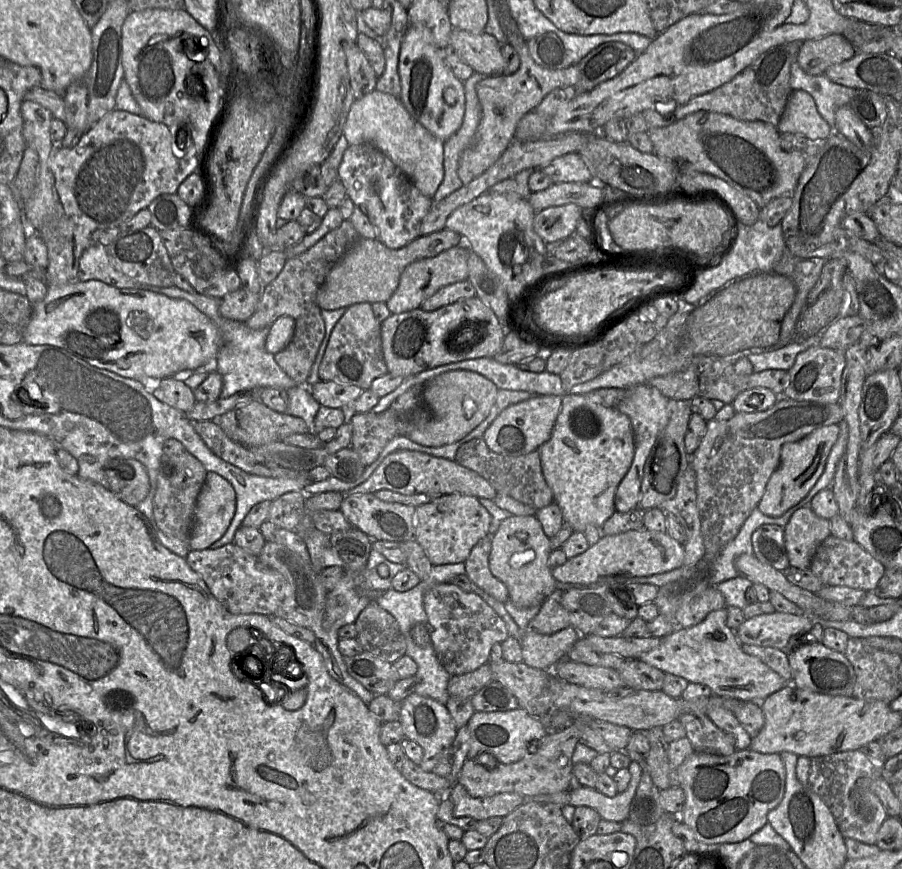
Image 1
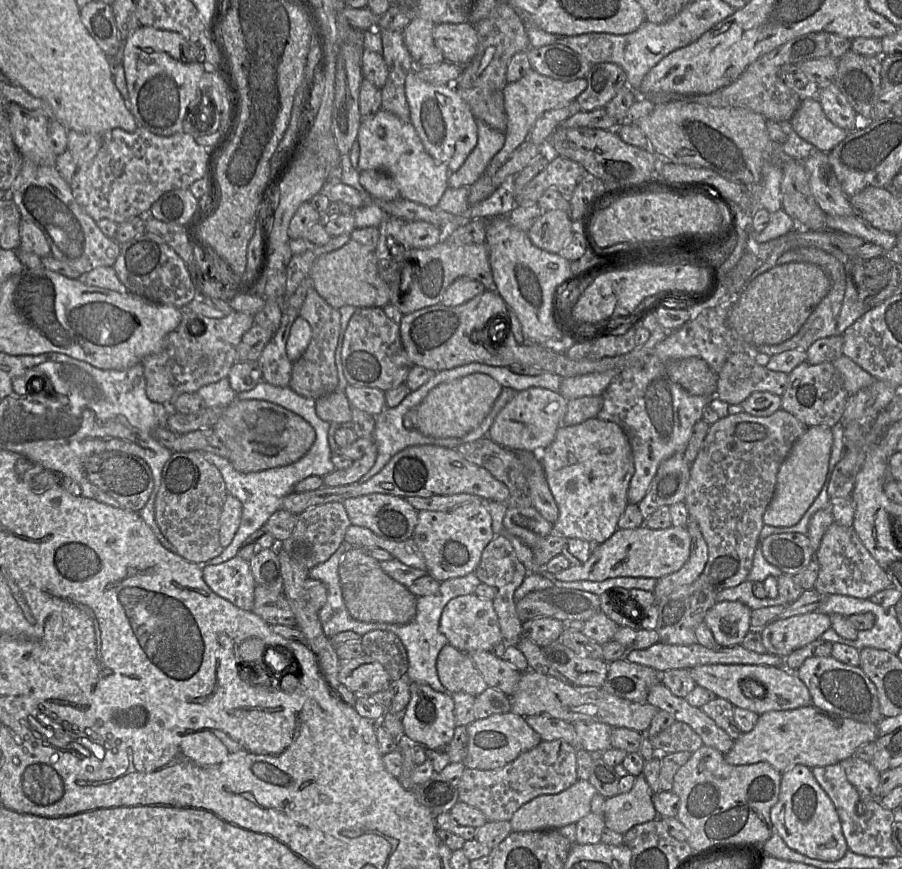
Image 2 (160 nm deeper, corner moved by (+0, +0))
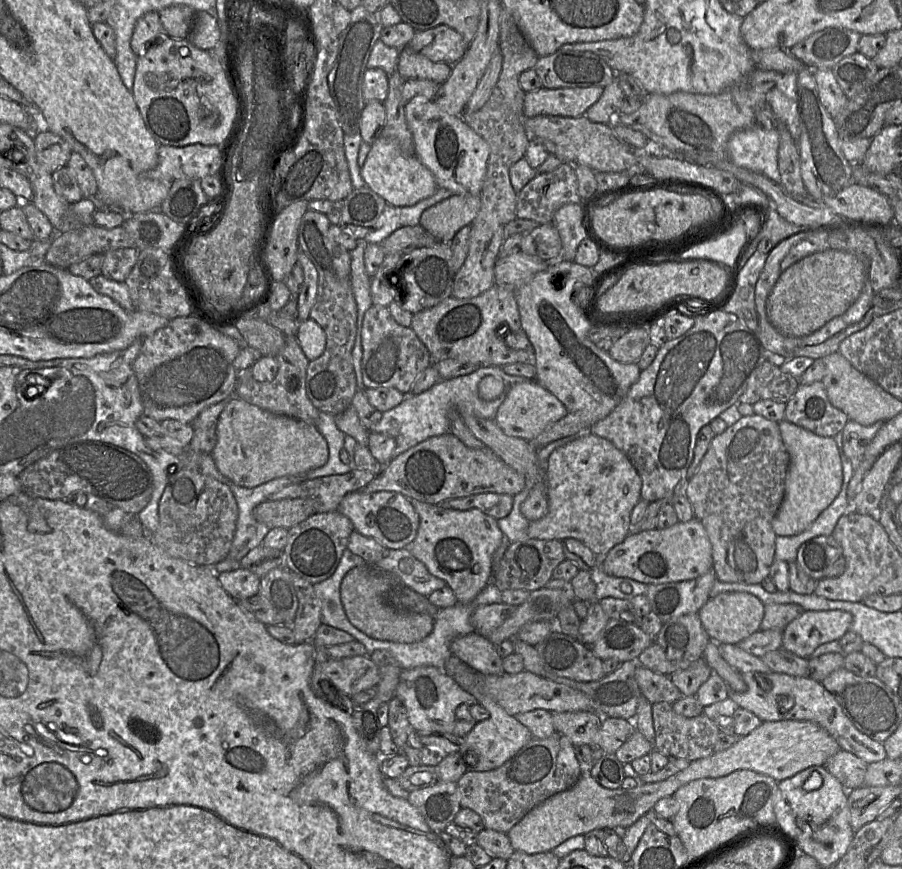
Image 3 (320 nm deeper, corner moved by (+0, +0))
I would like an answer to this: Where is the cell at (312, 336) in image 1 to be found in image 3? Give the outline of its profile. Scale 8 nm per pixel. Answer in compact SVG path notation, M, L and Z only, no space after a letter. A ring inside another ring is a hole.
M308 209L305 214L302 216L299 230L298 230L298 245L299 248L308 256L308 258L313 262L315 265L317 272L318 272L318 290L317 290L317 297L316 302L313 305L309 318L315 320L325 331L326 334L326 348L324 353L317 359L312 360L309 362L307 367L307 378L306 378L306 388L307 388L307 395L313 405L318 408L321 412L330 413L332 415L338 415L343 413L346 409L348 409L351 406L351 402L355 394L359 389L364 389L359 386L358 384L358 378L354 367L354 361L353 361L353 349L356 344L356 338L357 338L357 320L358 320L358 308L357 303L355 300L355 296L352 289L352 283L351 283L351 254L350 251L343 248L341 245L336 243L333 239L330 238L329 233L329 227L331 226L331 222L329 221L326 214L323 214L321 212L313 211Z

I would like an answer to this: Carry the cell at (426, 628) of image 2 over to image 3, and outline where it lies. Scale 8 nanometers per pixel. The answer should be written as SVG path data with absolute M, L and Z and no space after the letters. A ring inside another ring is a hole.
M490 581L485 588L477 595L471 604L462 604L458 602L454 606L439 608L435 618L432 632L414 643L398 643L387 641L383 646L377 646L376 650L385 650L389 652L399 663L402 670L413 669L422 666L433 666L442 671L448 658L452 655L450 650L451 642L458 636L474 632L474 626L471 624L471 615L477 606L483 606L494 603L502 603L501 592L494 582Z

